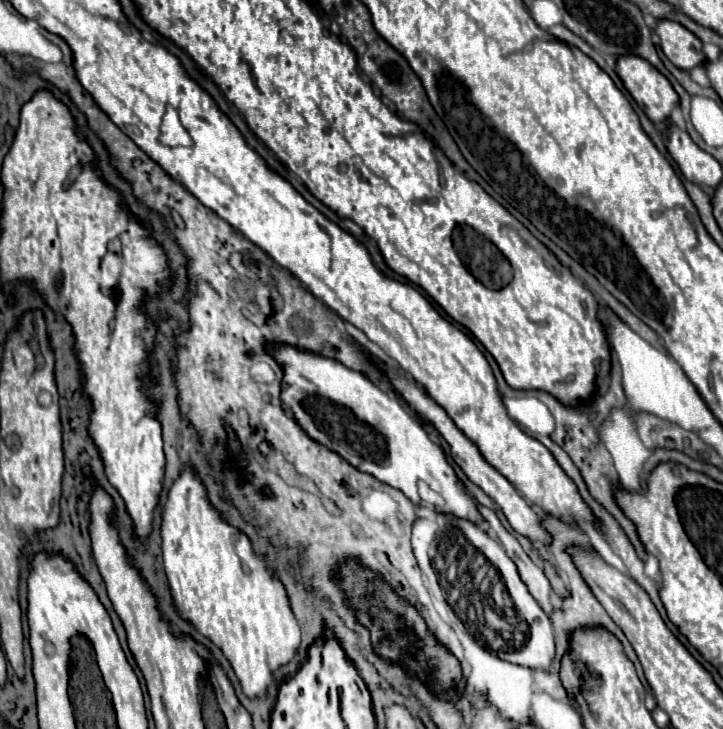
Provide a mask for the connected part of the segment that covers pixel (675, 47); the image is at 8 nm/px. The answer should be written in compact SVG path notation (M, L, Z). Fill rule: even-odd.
M662 18L656 22L656 28L652 32L660 38L658 44L674 66L682 70L690 70L692 66L704 62L706 56L702 50L702 42L682 24Z

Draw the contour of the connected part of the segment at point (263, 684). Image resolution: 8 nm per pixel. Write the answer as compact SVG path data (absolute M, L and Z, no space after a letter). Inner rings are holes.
M184 470L168 492L162 516L162 554L170 594L182 620L190 622L202 636L210 638L224 652L224 658L230 662L244 696L248 700L256 700L258 696L264 698L274 672L294 660L300 648L300 630L288 606L284 586L278 580L272 580L264 560L252 552L250 540L236 528L228 526L218 512L210 508L204 496L204 486L192 476L190 470Z

